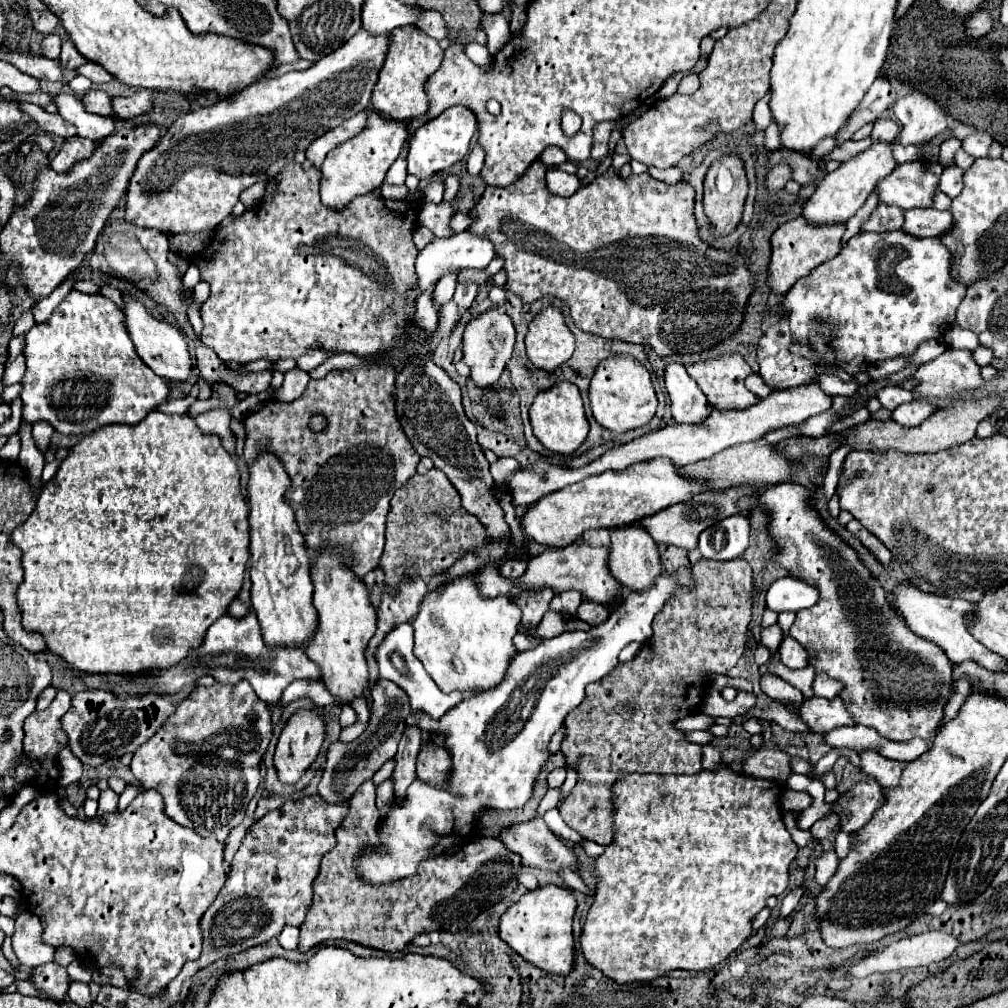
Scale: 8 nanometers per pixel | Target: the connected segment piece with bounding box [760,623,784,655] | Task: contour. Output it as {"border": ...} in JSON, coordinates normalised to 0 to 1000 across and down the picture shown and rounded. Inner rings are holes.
{"border":[[[770,618],[770,622],[756,622],[756,628],[754,628],[754,638],[760,640],[764,644],[764,648],[768,650],[772,640],[774,640],[774,632],[776,632],[776,622]]]}

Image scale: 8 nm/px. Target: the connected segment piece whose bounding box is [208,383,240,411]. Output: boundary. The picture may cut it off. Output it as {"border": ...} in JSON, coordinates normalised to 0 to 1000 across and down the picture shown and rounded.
{"border":[[[222,380],[214,382],[212,388],[216,388],[216,396],[210,396],[210,394],[206,396],[206,408],[208,406],[218,406],[218,404],[230,406],[230,404],[234,404],[238,400],[238,396],[234,396],[234,392],[232,392],[232,386],[222,382]]]}

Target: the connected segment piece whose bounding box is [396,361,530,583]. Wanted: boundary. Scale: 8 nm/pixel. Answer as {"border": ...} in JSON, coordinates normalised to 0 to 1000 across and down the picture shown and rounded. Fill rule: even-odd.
{"border":[[[423,358],[423,362],[411,362],[403,360],[395,370],[393,370],[393,406],[395,406],[395,416],[403,428],[403,434],[411,441],[413,449],[419,453],[427,453],[431,457],[431,463],[440,467],[446,479],[452,483],[452,487],[458,493],[458,503],[466,507],[480,523],[482,523],[482,533],[484,541],[474,543],[466,549],[462,549],[452,561],[446,564],[431,571],[431,576],[438,578],[442,574],[449,574],[452,570],[462,570],[468,566],[476,566],[478,563],[490,561],[498,563],[500,557],[504,555],[526,555],[526,537],[522,535],[516,543],[508,543],[508,529],[504,519],[500,517],[500,507],[498,503],[490,497],[486,491],[486,479],[490,477],[486,471],[486,459],[480,453],[474,438],[472,438],[472,424],[470,420],[462,414],[458,406],[458,392],[454,380],[450,380],[440,366],[433,364],[429,358]]]}

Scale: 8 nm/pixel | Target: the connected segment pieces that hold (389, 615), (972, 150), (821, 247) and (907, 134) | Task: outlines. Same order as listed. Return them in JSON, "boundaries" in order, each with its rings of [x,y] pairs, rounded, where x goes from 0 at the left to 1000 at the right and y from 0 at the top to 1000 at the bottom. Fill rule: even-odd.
{"boundaries":[[[[419,574],[411,576],[399,576],[395,592],[379,592],[377,606],[375,606],[375,624],[371,634],[367,634],[367,642],[363,650],[367,650],[367,680],[375,678],[375,656],[371,646],[375,644],[375,638],[383,632],[383,626],[395,618],[407,618],[415,610],[415,600],[419,598],[423,590],[423,578]]],[[[968,130],[968,132],[960,134],[958,138],[954,138],[956,150],[966,156],[978,156],[982,144],[984,144],[984,136],[978,130]]],[[[794,213],[786,219],[774,223],[766,233],[766,255],[764,255],[764,277],[762,283],[768,291],[780,291],[792,277],[804,273],[804,269],[817,259],[823,259],[833,251],[833,237],[837,233],[837,221],[827,221],[827,225],[804,225]]],[[[905,88],[899,96],[891,98],[885,104],[885,110],[895,122],[891,142],[897,146],[921,142],[921,138],[927,138],[931,132],[938,130],[937,110],[929,104],[929,100],[921,98],[909,88]]]]}

